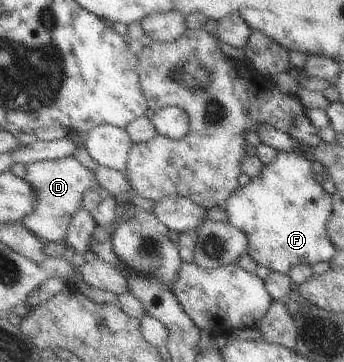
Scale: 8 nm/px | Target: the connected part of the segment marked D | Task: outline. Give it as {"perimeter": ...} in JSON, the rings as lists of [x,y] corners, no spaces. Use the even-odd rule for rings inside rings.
{"perimeter":[[[76,157],[36,161],[26,166],[25,179],[32,184],[34,192],[38,192],[38,204],[36,204],[36,210],[21,222],[43,242],[65,241],[73,214],[82,205],[84,192],[101,189],[96,173],[84,167]]]}

